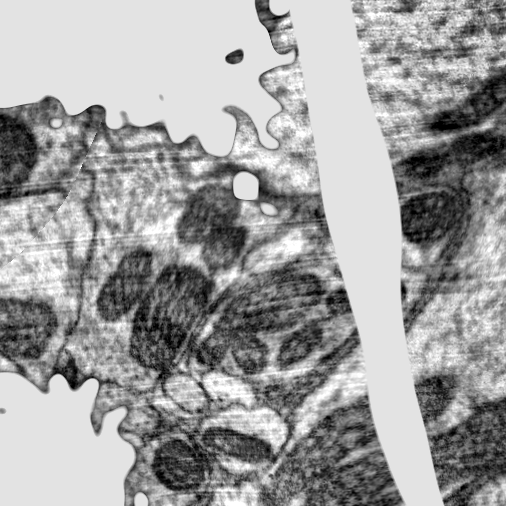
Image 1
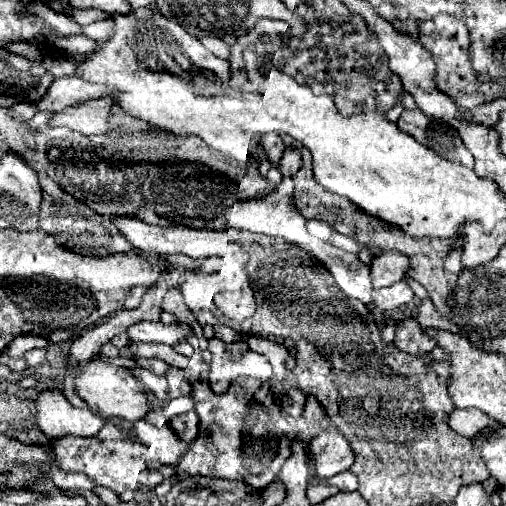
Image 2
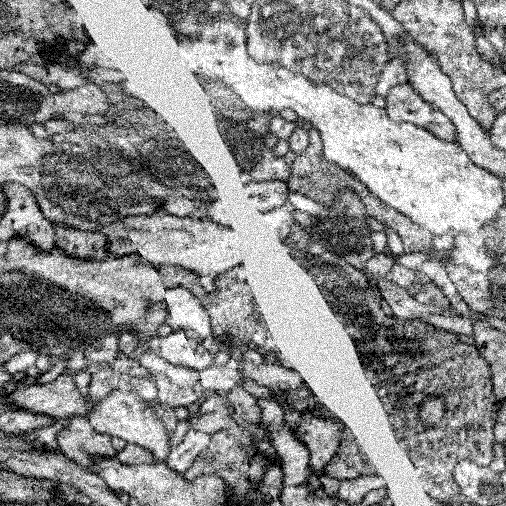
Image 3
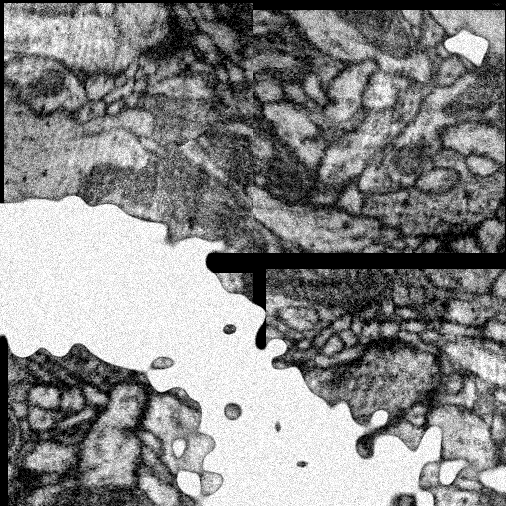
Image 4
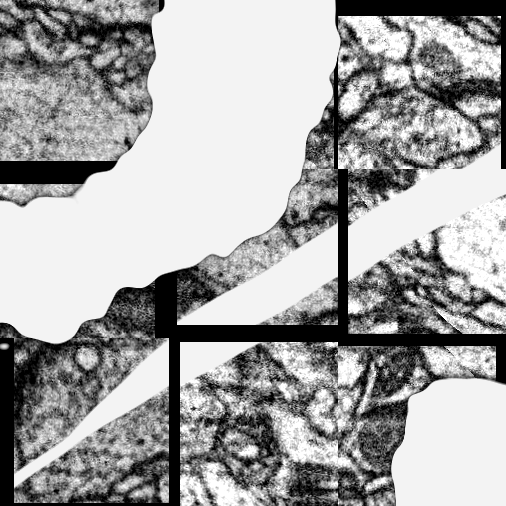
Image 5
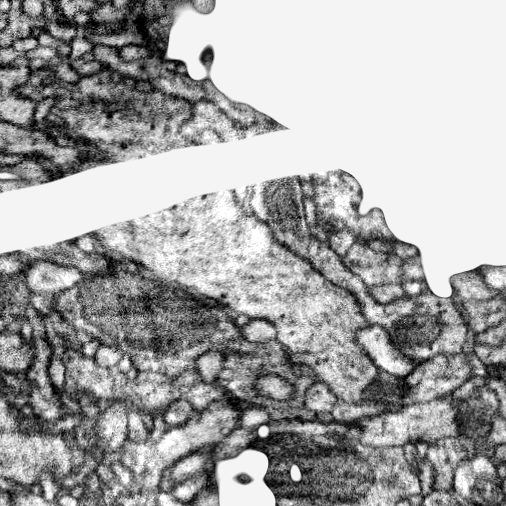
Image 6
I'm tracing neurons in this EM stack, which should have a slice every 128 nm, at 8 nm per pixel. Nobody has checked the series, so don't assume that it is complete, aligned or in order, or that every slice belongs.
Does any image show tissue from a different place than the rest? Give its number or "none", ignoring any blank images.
1

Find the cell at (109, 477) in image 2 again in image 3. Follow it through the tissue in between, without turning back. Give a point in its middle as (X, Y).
(159, 487)

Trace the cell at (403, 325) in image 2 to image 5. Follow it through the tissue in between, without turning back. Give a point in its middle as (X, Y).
(456, 285)

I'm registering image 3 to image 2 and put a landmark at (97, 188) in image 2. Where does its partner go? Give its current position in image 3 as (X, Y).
(100, 200)

